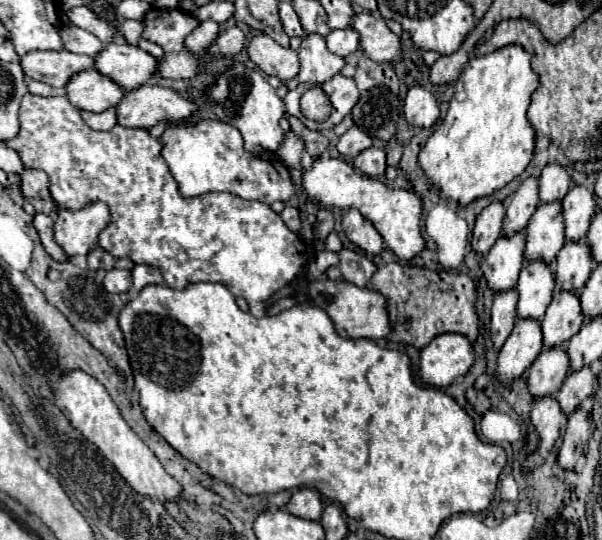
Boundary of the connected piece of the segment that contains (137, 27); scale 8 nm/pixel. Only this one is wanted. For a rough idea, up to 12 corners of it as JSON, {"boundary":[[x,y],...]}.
{"boundary":[[124,20],[120,32],[128,44],[138,44],[144,24],[140,20]]}

